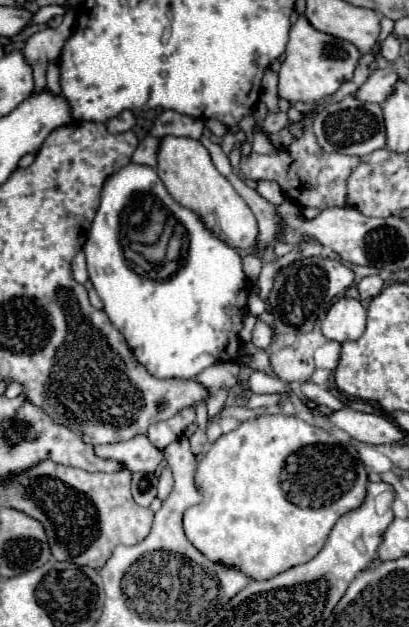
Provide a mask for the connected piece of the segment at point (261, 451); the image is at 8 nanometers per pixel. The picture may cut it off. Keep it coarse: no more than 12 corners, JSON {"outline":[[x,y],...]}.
{"outline":[[294,416],[222,434],[186,538],[268,580],[366,496],[352,446]]}

